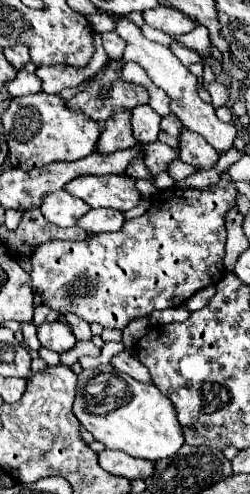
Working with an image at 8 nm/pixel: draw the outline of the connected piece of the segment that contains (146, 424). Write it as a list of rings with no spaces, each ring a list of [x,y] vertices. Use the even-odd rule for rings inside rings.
[[[99,364],[97,368],[83,370],[79,374],[73,412],[83,428],[95,436],[95,440],[133,458],[151,462],[171,458],[185,444],[181,424],[177,422],[177,414],[169,398],[165,398],[155,384],[137,382],[115,370],[111,364]]]

